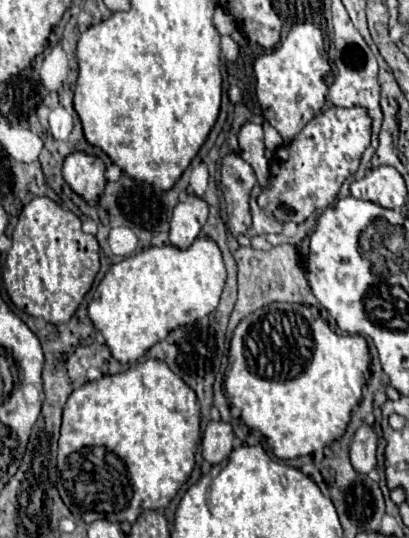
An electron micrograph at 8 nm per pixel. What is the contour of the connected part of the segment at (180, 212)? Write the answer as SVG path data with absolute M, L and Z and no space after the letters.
M188 196L174 208L170 222L170 244L176 248L190 248L202 230L200 220L208 218L208 206L198 196Z

